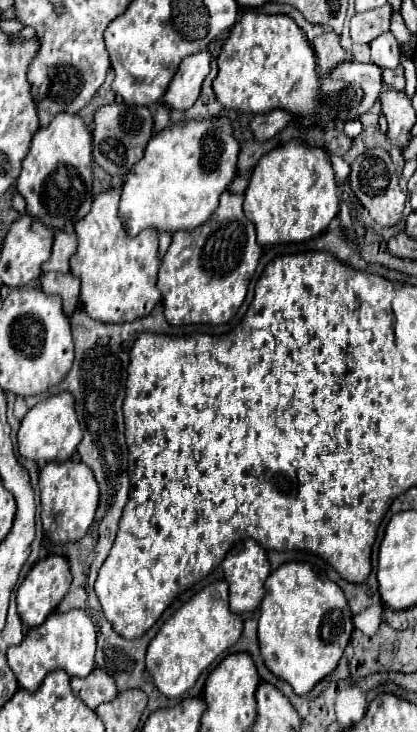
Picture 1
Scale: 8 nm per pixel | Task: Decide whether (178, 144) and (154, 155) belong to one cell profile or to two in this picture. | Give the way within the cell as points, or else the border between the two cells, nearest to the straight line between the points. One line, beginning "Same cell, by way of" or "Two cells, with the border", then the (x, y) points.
Same cell, by way of (171, 157)

